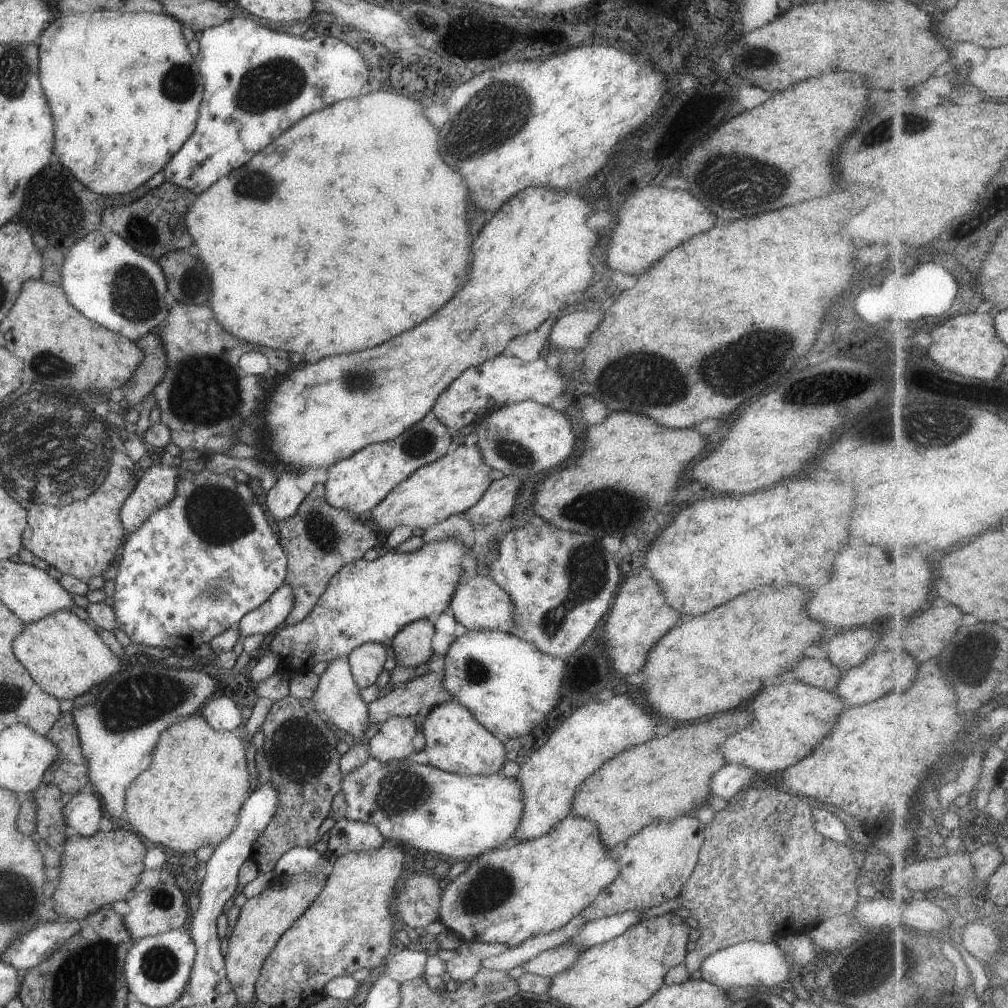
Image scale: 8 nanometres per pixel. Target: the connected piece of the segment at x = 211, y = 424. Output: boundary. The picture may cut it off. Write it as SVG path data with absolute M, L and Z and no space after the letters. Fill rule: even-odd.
M176 302L172 308L168 308L165 322L157 329L164 346L167 366L163 378L152 388L153 398L160 411L159 422L171 432L187 432L187 436L193 436L194 443L191 444L191 448L198 455L204 452L225 455L227 450L237 443L239 434L235 430L239 428L239 422L243 422L257 408L257 404L265 396L269 396L267 388L275 384L277 376L283 376L285 370L289 368L287 352L277 352L269 348L263 350L261 345L255 346L253 343L237 340L236 336L223 330L223 327L214 319L209 306L184 305ZM249 350L258 351L269 358L271 368L265 372L265 376L245 373L237 365L239 356Z

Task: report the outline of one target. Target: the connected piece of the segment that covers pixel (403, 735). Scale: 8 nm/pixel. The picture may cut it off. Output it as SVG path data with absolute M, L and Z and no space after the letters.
M392 716L384 720L376 734L368 740L369 756L384 763L407 759L414 751L411 743L414 734L413 717Z

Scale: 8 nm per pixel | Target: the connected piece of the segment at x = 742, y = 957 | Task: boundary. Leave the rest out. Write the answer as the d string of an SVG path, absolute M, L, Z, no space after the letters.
M753 939L715 951L701 961L698 969L701 979L724 990L737 986L785 986L790 977L802 972L775 942L760 943Z

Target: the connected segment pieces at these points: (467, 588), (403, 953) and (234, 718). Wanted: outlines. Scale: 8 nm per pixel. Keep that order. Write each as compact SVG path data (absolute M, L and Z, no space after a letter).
M463 572L448 607L453 611L454 619L462 631L487 629L507 632L514 627L514 604L510 596L486 576L468 576Z
M409 947L404 948L398 951L396 954L389 954L388 958L385 960L385 966L383 974L389 977L392 981L402 983L419 975L423 974L423 964L425 964L425 960L427 960L427 955L425 951L421 949L421 947Z
M220 696L210 698L207 704L199 708L199 714L213 730L229 731L233 730L243 719L239 715L239 709L231 699Z

